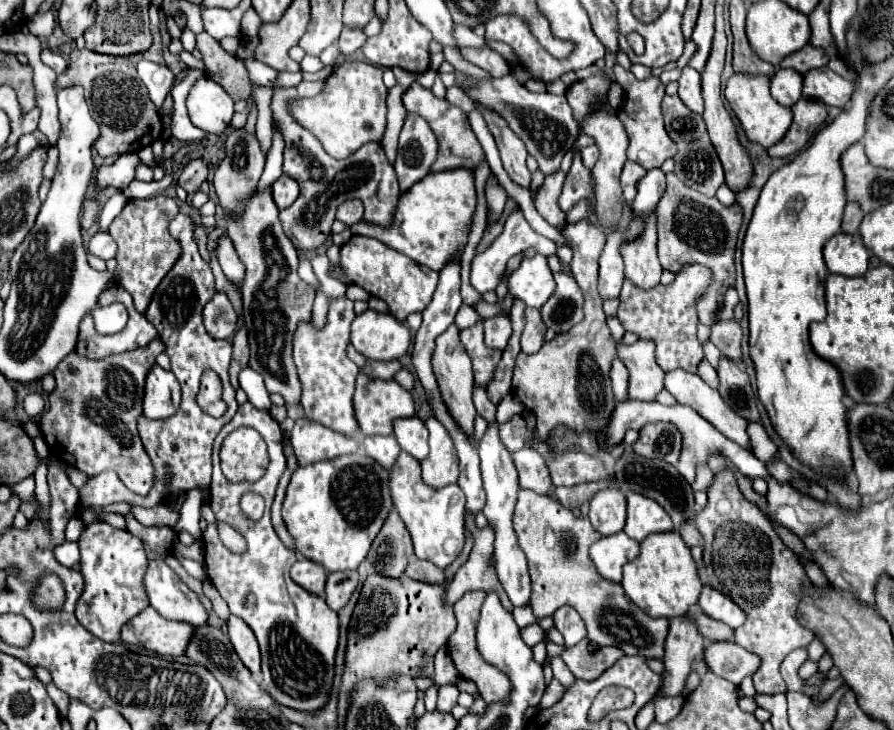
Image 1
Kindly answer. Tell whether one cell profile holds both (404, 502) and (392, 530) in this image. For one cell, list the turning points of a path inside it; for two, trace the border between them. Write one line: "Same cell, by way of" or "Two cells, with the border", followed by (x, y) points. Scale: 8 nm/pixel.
Two cells, with the border (393, 509), (402, 517), (412, 537), (415, 550), (414, 556)

